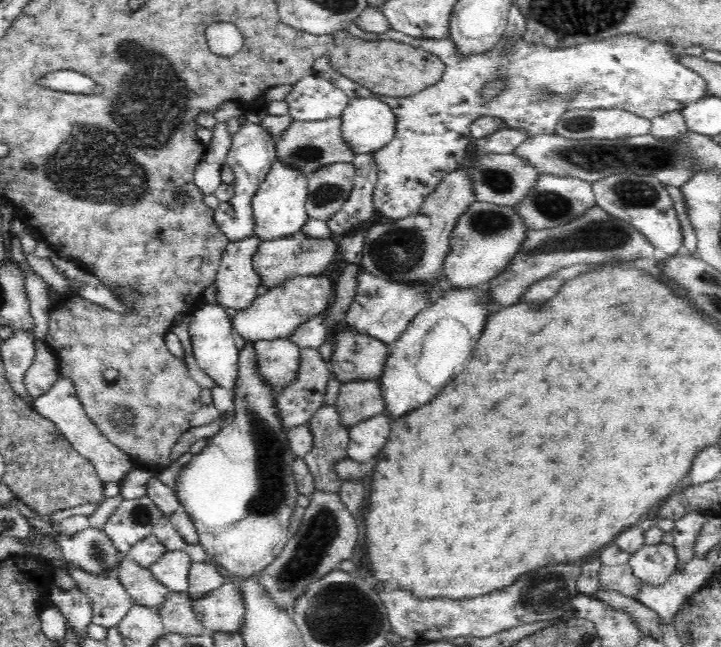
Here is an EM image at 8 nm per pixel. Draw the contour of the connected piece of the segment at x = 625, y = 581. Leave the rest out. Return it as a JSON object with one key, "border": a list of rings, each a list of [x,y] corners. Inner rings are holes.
{"border":[[[630,563],[620,566],[602,564],[598,582],[602,590],[616,590],[634,599],[638,599],[638,594],[644,586],[644,581],[636,576]]]}

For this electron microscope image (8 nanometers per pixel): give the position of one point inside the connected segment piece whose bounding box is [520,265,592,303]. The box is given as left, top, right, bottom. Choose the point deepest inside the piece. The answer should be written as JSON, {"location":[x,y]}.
{"location":[547,287]}

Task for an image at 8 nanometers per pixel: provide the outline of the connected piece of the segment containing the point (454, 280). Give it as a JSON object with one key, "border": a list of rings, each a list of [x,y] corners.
{"border":[[[474,201],[451,230],[449,251],[443,262],[443,276],[447,284],[458,290],[483,290],[487,282],[506,267],[510,258],[516,254],[526,231],[513,207]]]}

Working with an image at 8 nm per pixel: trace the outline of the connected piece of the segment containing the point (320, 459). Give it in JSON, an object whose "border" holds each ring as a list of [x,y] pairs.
{"border":[[[335,404],[320,406],[312,417],[312,420],[309,420],[307,424],[313,436],[313,445],[304,459],[314,477],[315,490],[337,494],[343,480],[338,476],[336,470],[334,470],[334,466],[336,466],[336,462],[344,460],[347,457],[349,431],[343,428],[341,422],[339,422],[338,413],[335,412]]]}

